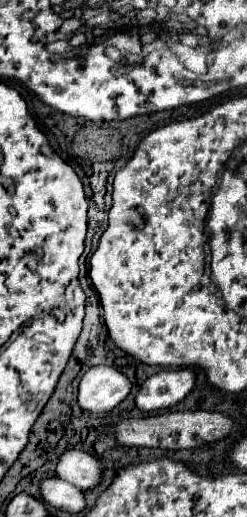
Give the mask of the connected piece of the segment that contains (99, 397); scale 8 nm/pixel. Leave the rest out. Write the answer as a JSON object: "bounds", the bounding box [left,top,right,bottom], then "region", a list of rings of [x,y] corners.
{"bounds":[78,367,130,413],"region":[[[90,367],[78,389],[78,403],[92,413],[110,413],[130,395],[130,379],[114,367]]]}

